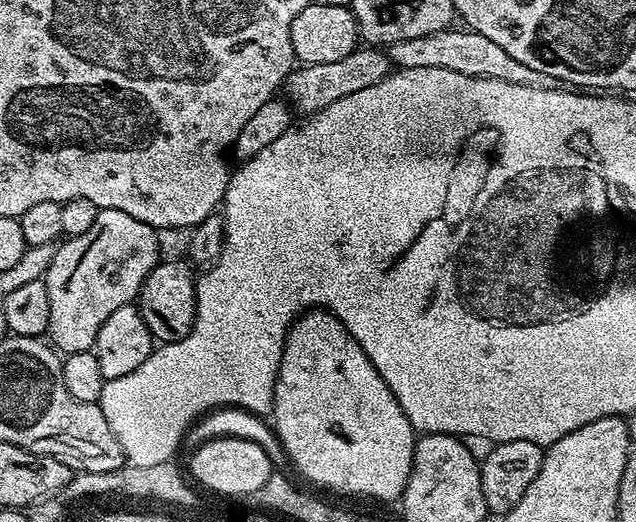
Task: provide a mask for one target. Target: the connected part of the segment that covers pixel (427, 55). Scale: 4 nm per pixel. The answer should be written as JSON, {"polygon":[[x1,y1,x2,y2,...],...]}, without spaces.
{"polygon":[[448,29,425,37,410,38,406,41,388,44,388,59,392,66,403,70,405,68,445,68,466,76,481,76,487,79,509,81,510,84,529,85,530,87,547,87,552,79,547,74,539,73,521,61,514,60,501,45,494,44,489,37,484,37,476,31]]}

